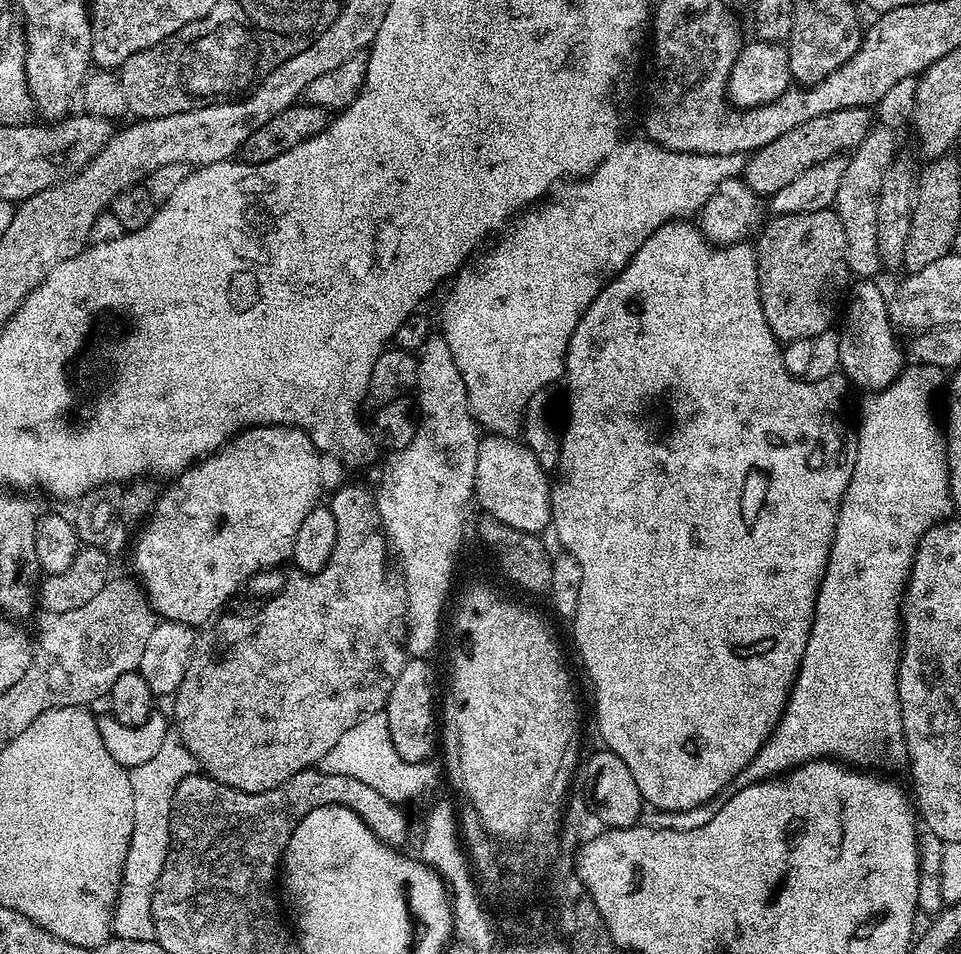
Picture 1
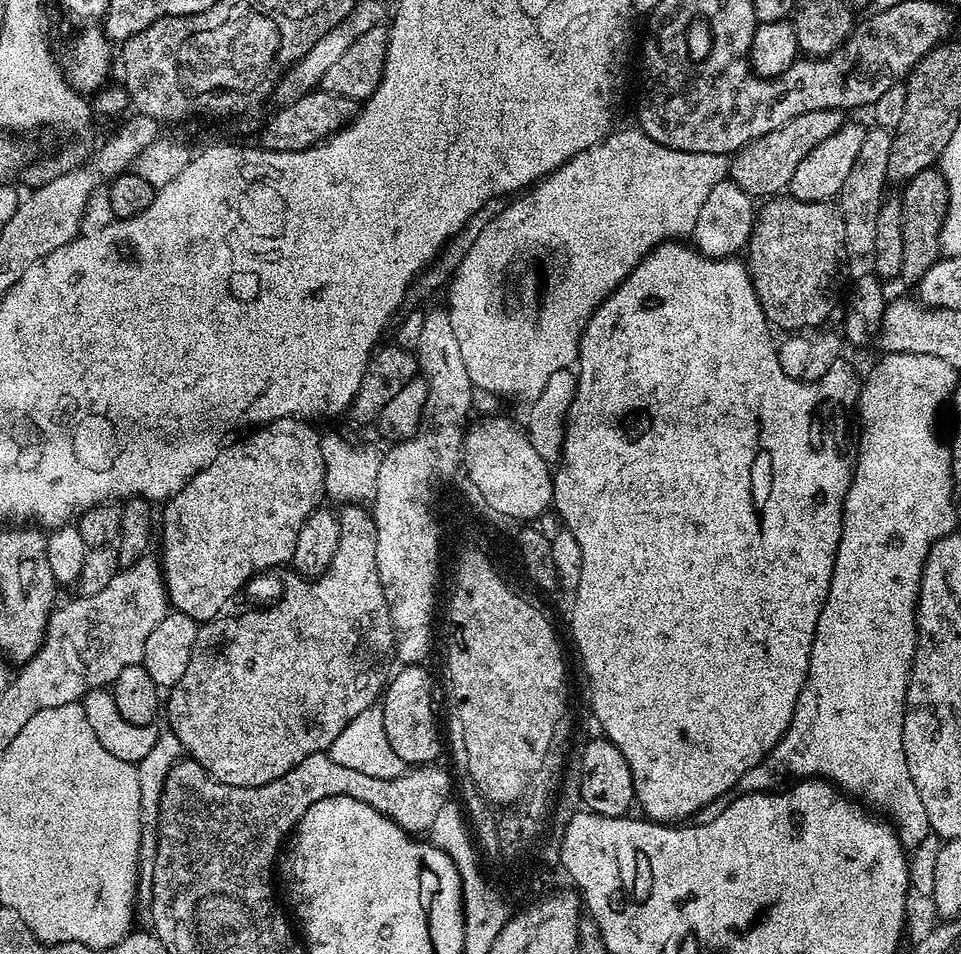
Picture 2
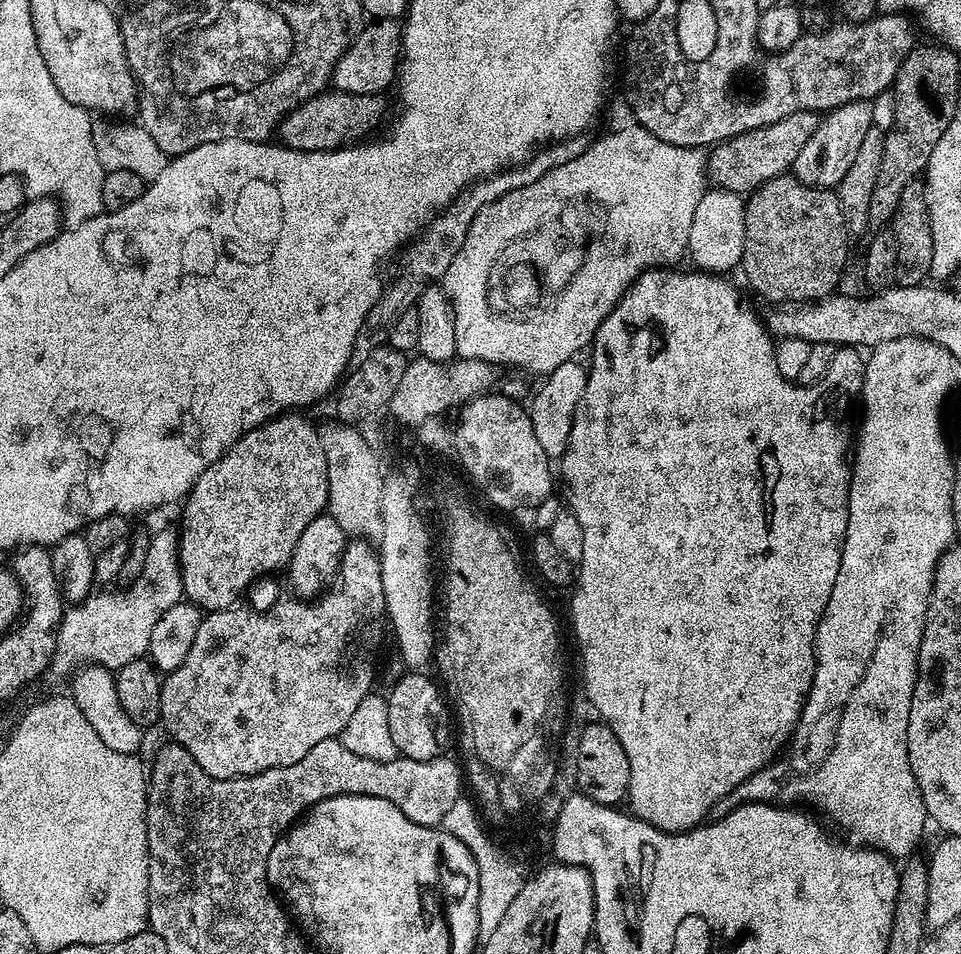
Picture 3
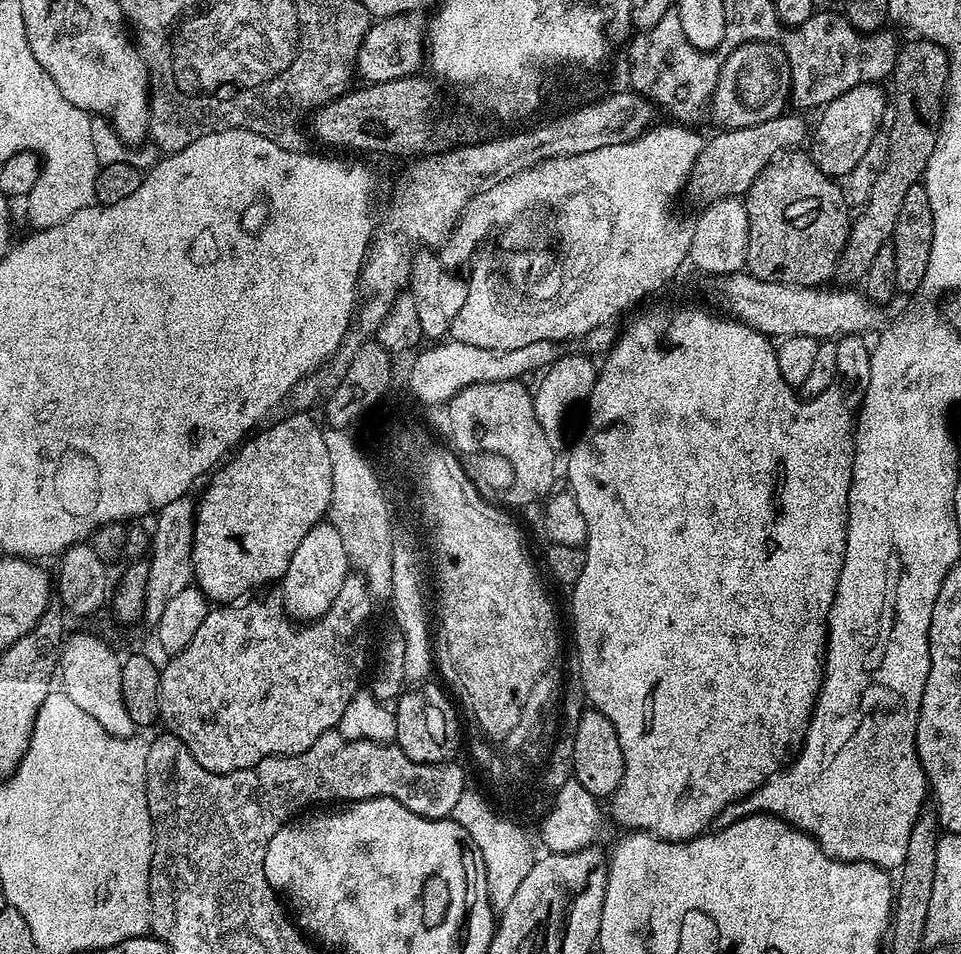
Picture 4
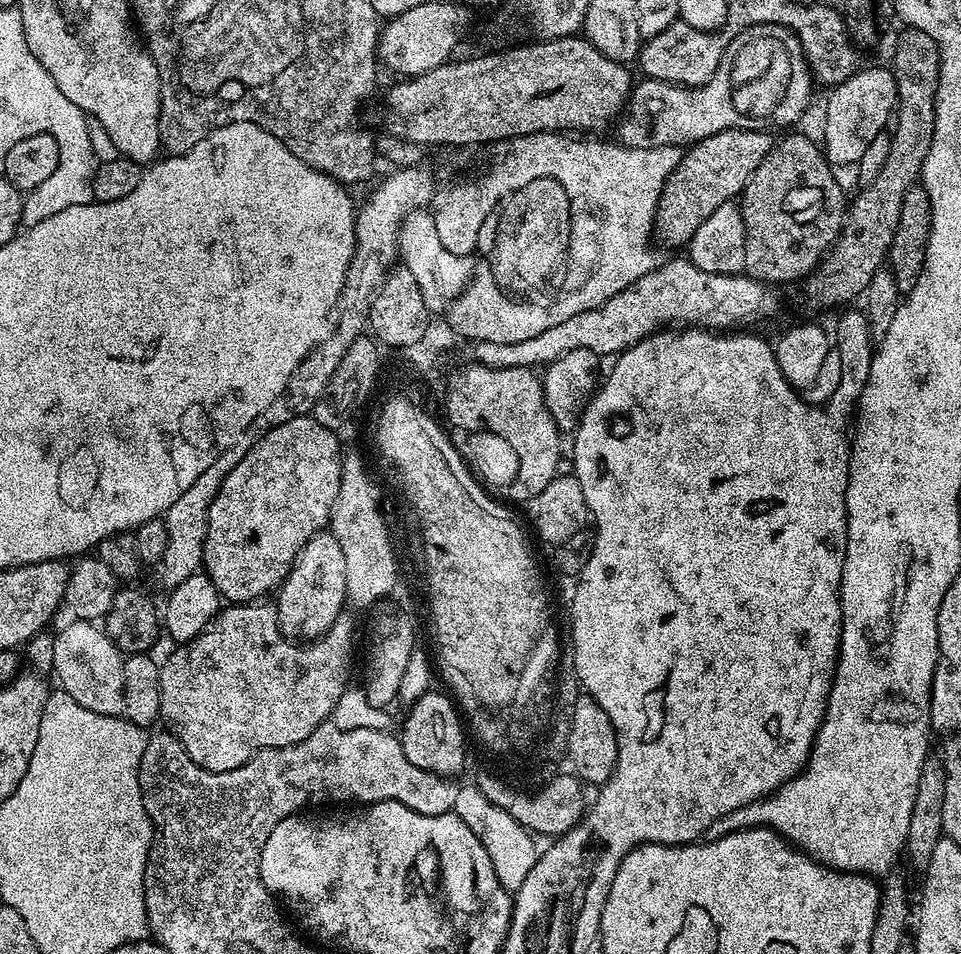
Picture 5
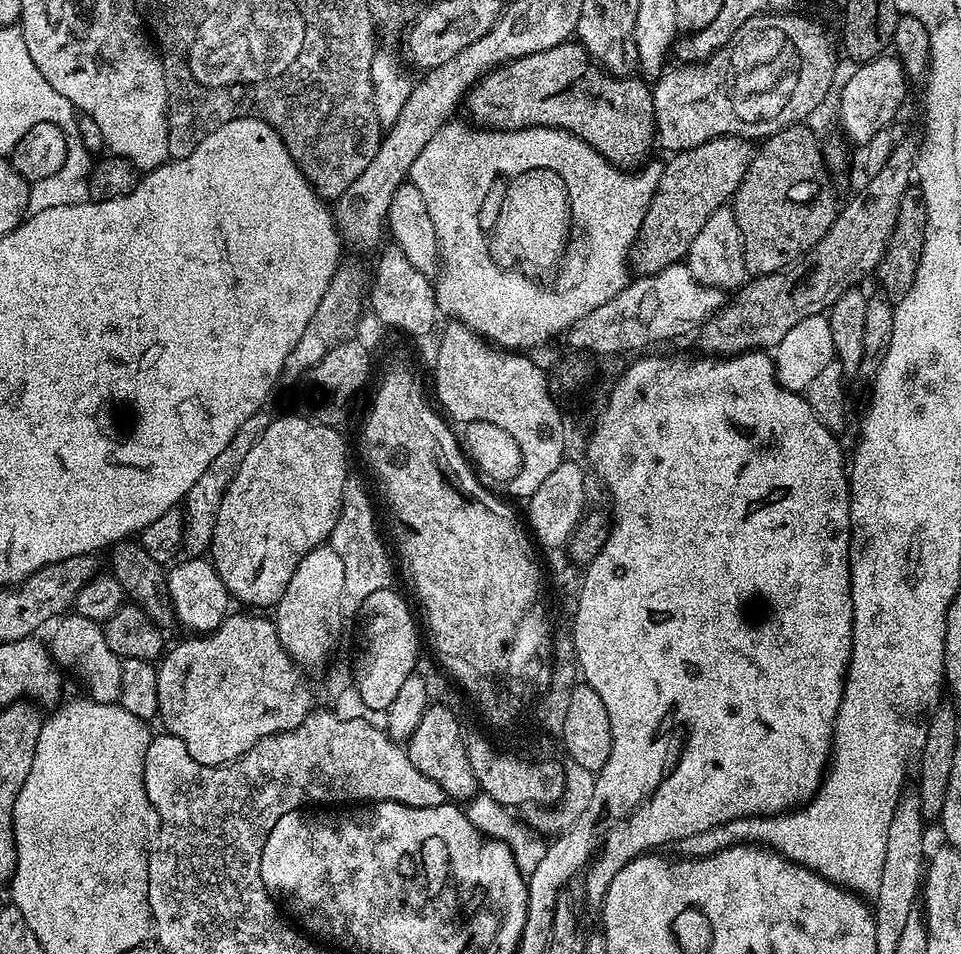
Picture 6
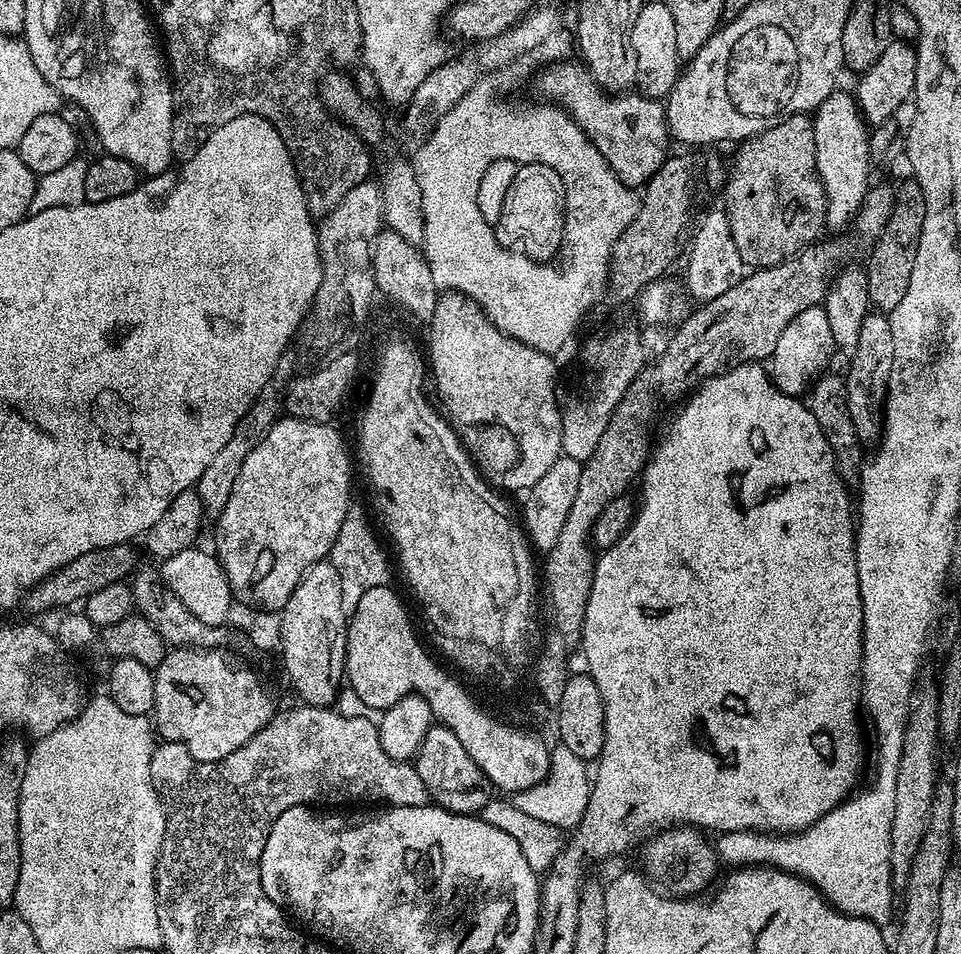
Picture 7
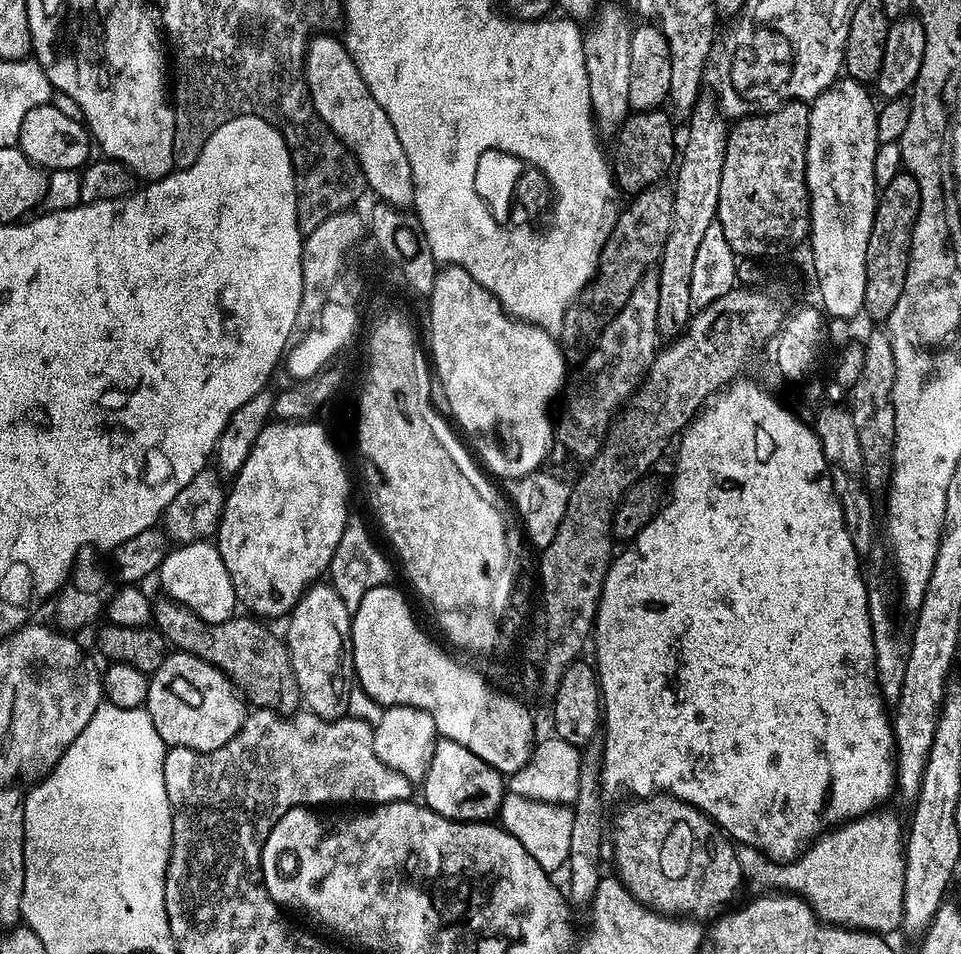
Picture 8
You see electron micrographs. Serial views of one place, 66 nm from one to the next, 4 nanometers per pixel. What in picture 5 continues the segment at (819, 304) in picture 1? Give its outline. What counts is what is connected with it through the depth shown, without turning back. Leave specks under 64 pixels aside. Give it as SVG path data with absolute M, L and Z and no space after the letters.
M808 136L779 137L738 197L746 230L744 272L766 284L803 281L840 237L846 215L844 188L836 181L821 145L816 144Z

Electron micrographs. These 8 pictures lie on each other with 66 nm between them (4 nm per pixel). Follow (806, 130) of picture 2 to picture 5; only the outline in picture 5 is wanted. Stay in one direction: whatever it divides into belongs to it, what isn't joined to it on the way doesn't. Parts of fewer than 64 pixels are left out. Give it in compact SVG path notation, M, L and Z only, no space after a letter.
M731 128L693 144L681 155L678 166L662 186L656 207L654 236L668 248L683 249L694 238L698 226L718 210L718 206L731 204L744 191L746 182L762 166L770 154L774 136L771 131Z

